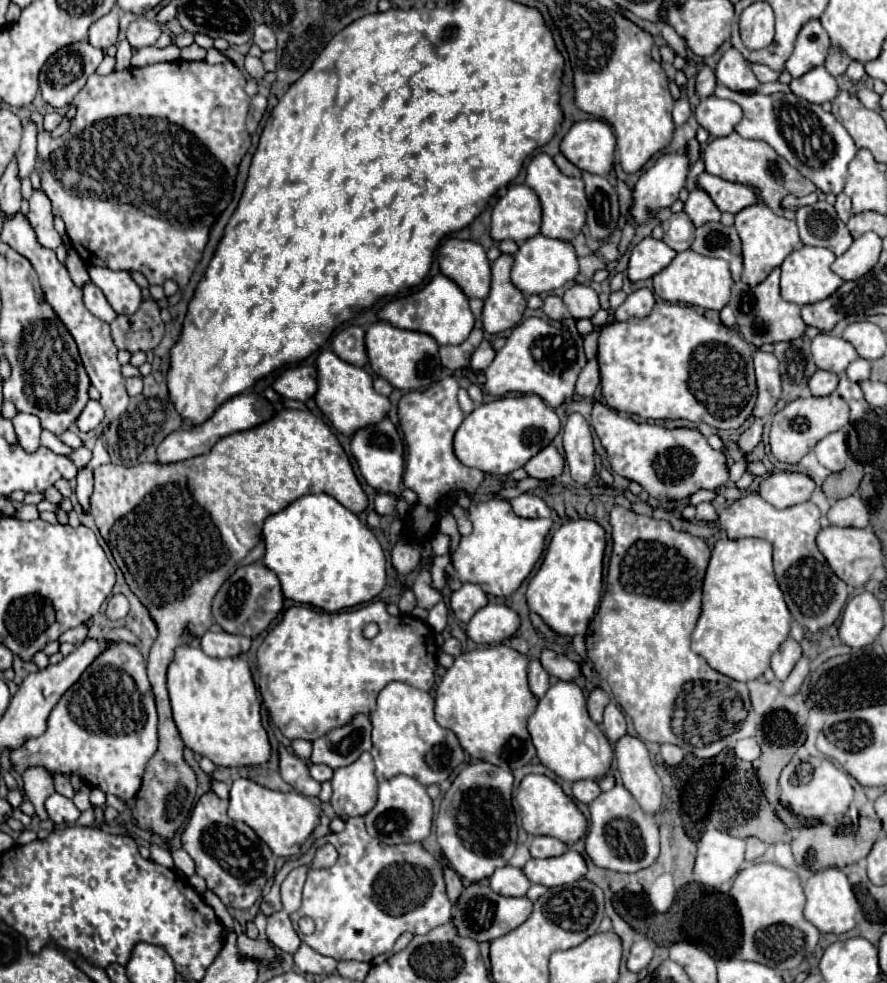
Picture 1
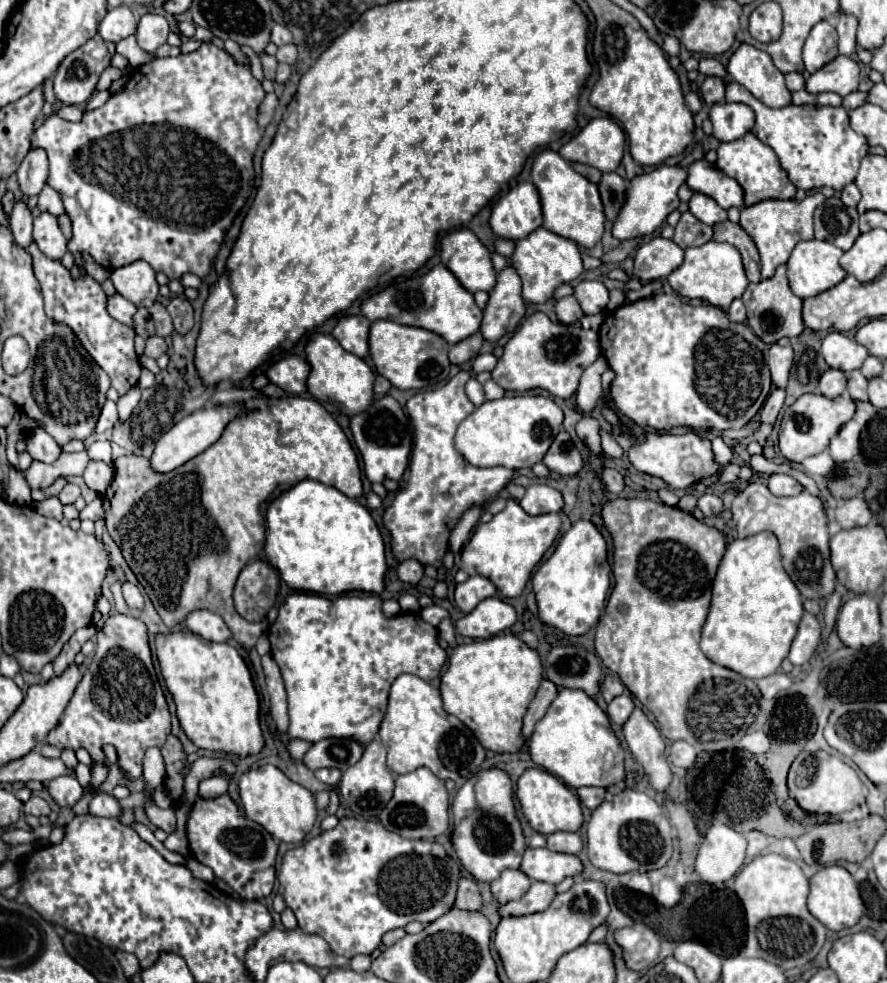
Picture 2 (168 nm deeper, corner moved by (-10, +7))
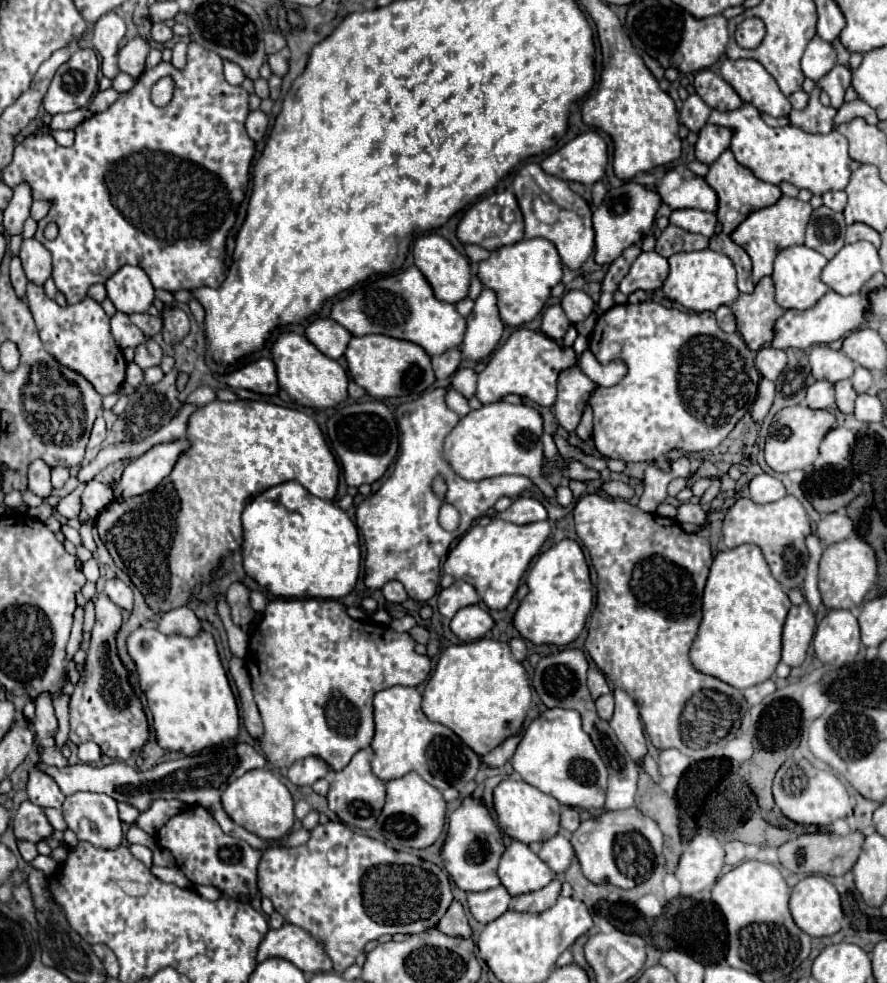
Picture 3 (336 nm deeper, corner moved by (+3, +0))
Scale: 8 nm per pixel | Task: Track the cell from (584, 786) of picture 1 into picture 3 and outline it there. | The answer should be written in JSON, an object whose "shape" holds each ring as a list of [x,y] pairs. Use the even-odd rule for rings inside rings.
{"shape":[[[562,807],[562,813],[560,813],[560,829],[574,833],[578,829],[578,825],[580,825],[578,811],[572,809],[572,807]]]}

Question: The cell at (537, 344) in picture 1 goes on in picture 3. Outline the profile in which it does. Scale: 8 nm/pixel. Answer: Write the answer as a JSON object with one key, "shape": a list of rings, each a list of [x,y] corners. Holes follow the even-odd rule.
{"shape":[[[520,327],[510,335],[510,339],[502,347],[496,349],[486,369],[478,373],[476,397],[480,399],[480,403],[494,403],[494,401],[500,401],[504,395],[516,393],[542,407],[552,407],[556,401],[558,373],[562,369],[572,367],[576,361],[578,357],[572,351],[572,347],[564,349],[544,333],[536,333],[526,327]]]}

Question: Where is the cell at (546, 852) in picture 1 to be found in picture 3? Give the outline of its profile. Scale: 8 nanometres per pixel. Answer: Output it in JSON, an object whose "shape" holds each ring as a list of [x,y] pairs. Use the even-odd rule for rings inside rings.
{"shape":[[[554,835],[550,837],[542,851],[538,853],[538,857],[556,873],[556,875],[562,875],[570,863],[572,863],[572,857],[574,857],[574,849],[570,845],[570,841],[564,837],[564,835]]]}

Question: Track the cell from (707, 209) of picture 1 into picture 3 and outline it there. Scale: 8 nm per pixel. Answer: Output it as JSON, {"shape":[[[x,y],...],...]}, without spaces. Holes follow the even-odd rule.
{"shape":[[[680,209],[680,211],[672,211],[670,223],[686,229],[690,233],[700,233],[700,235],[712,237],[714,227],[716,227],[716,215],[708,213],[708,211],[698,211],[698,209]]]}

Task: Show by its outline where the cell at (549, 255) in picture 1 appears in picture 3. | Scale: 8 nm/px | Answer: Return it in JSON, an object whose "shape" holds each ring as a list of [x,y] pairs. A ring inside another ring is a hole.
{"shape":[[[522,239],[514,245],[492,251],[488,259],[478,263],[476,277],[484,287],[496,293],[502,323],[508,327],[522,327],[544,309],[552,287],[562,281],[562,261],[548,239]]]}

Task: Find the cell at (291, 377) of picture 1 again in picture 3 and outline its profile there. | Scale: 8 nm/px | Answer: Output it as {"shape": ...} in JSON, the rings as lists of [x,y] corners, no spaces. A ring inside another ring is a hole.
{"shape":[[[256,359],[246,363],[244,367],[230,371],[226,375],[214,375],[220,383],[230,385],[234,389],[250,389],[262,395],[276,395],[278,393],[278,379],[274,379],[274,363],[272,359]]]}

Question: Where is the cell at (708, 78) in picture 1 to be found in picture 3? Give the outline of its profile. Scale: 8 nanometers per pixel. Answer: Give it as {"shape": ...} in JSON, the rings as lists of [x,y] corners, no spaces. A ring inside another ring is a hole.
{"shape":[[[690,95],[684,101],[684,107],[680,109],[680,123],[690,131],[698,133],[706,125],[708,115],[710,115],[710,107],[698,95]]]}

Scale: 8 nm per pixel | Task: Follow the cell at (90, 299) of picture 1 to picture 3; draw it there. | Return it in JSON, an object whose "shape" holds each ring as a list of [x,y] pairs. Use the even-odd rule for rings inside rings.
{"shape":[[[120,311],[110,319],[110,327],[112,327],[112,335],[114,335],[116,343],[122,349],[124,347],[138,347],[148,341],[148,337],[128,319],[128,315],[124,315]]]}

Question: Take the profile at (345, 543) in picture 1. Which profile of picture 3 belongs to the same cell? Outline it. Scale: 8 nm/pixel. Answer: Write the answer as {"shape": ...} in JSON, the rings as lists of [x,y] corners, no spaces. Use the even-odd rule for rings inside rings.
{"shape":[[[298,481],[274,485],[256,495],[242,513],[242,567],[276,597],[340,599],[348,595],[360,573],[360,539],[354,521],[336,503],[310,495]]]}

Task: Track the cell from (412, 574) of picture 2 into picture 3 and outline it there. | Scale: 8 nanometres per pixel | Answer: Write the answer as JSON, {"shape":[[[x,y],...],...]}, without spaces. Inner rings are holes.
{"shape":[[[388,581],[382,587],[382,593],[384,593],[386,601],[390,601],[390,603],[404,603],[406,601],[406,589],[398,581]]]}

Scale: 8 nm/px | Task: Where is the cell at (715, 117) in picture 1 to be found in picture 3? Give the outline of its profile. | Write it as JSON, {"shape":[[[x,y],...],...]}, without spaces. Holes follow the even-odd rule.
{"shape":[[[704,125],[702,131],[698,133],[698,143],[696,143],[696,159],[700,163],[712,165],[724,149],[728,149],[732,139],[732,133],[726,127],[718,125]]]}

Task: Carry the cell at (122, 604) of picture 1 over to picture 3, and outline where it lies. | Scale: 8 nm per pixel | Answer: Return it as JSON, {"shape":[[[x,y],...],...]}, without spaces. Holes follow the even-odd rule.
{"shape":[[[108,579],[106,581],[106,587],[104,587],[104,593],[122,609],[126,611],[132,611],[132,589],[120,581],[120,579]]]}

